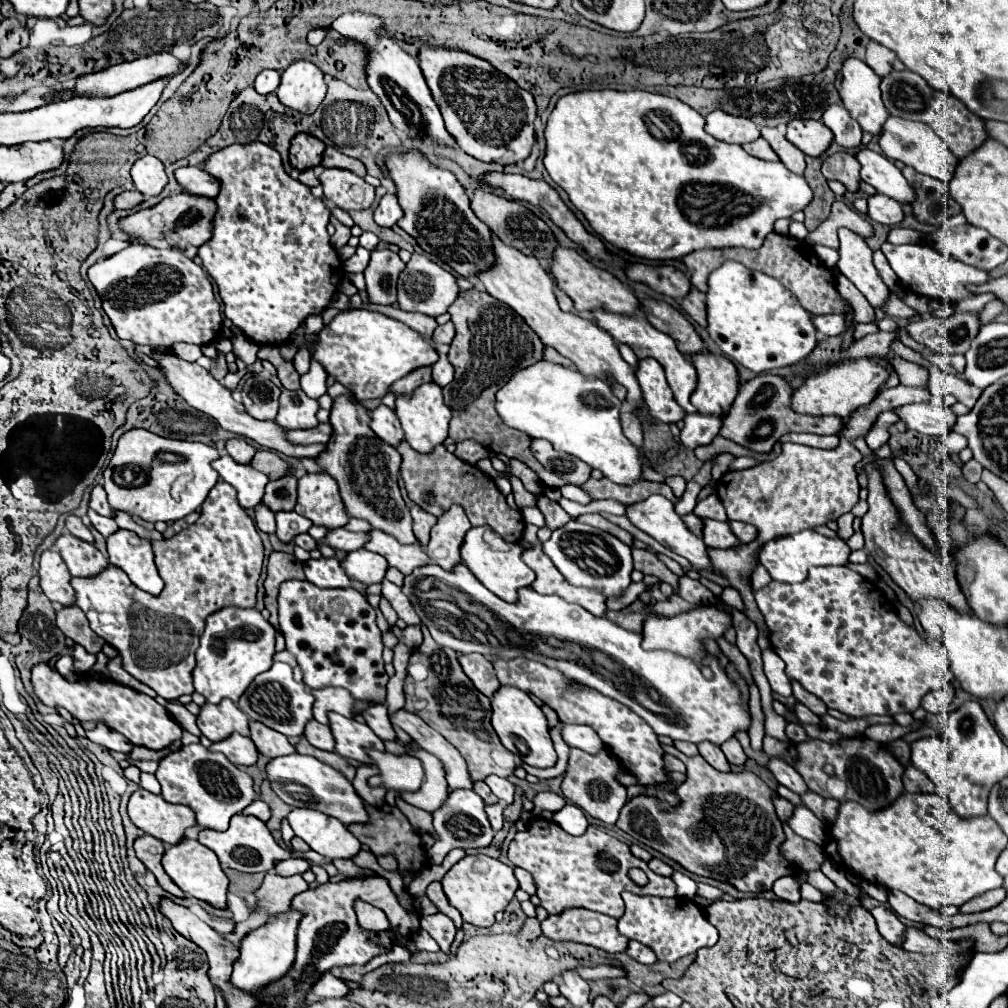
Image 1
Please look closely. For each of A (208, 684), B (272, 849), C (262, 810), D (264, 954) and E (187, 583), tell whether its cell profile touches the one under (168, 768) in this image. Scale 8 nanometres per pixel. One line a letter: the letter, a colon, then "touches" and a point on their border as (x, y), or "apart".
A: apart
B: touches (226, 828)
C: touches (248, 804)
D: apart
E: apart

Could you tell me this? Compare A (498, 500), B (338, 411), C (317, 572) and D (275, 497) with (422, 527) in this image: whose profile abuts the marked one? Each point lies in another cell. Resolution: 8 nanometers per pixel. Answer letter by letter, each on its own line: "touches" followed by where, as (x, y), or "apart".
A: touches (425, 509)
B: touches (412, 526)
C: apart
D: apart

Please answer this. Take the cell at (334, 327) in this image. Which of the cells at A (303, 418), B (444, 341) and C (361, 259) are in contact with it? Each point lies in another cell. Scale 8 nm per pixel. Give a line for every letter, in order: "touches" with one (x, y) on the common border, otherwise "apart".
A: apart
B: touches (434, 346)
C: apart

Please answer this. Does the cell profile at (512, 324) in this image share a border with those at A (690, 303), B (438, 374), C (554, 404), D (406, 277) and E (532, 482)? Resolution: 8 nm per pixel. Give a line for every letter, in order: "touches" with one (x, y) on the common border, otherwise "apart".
A: apart
B: touches (453, 368)
C: touches (500, 388)
D: touches (453, 301)
E: touches (530, 467)

